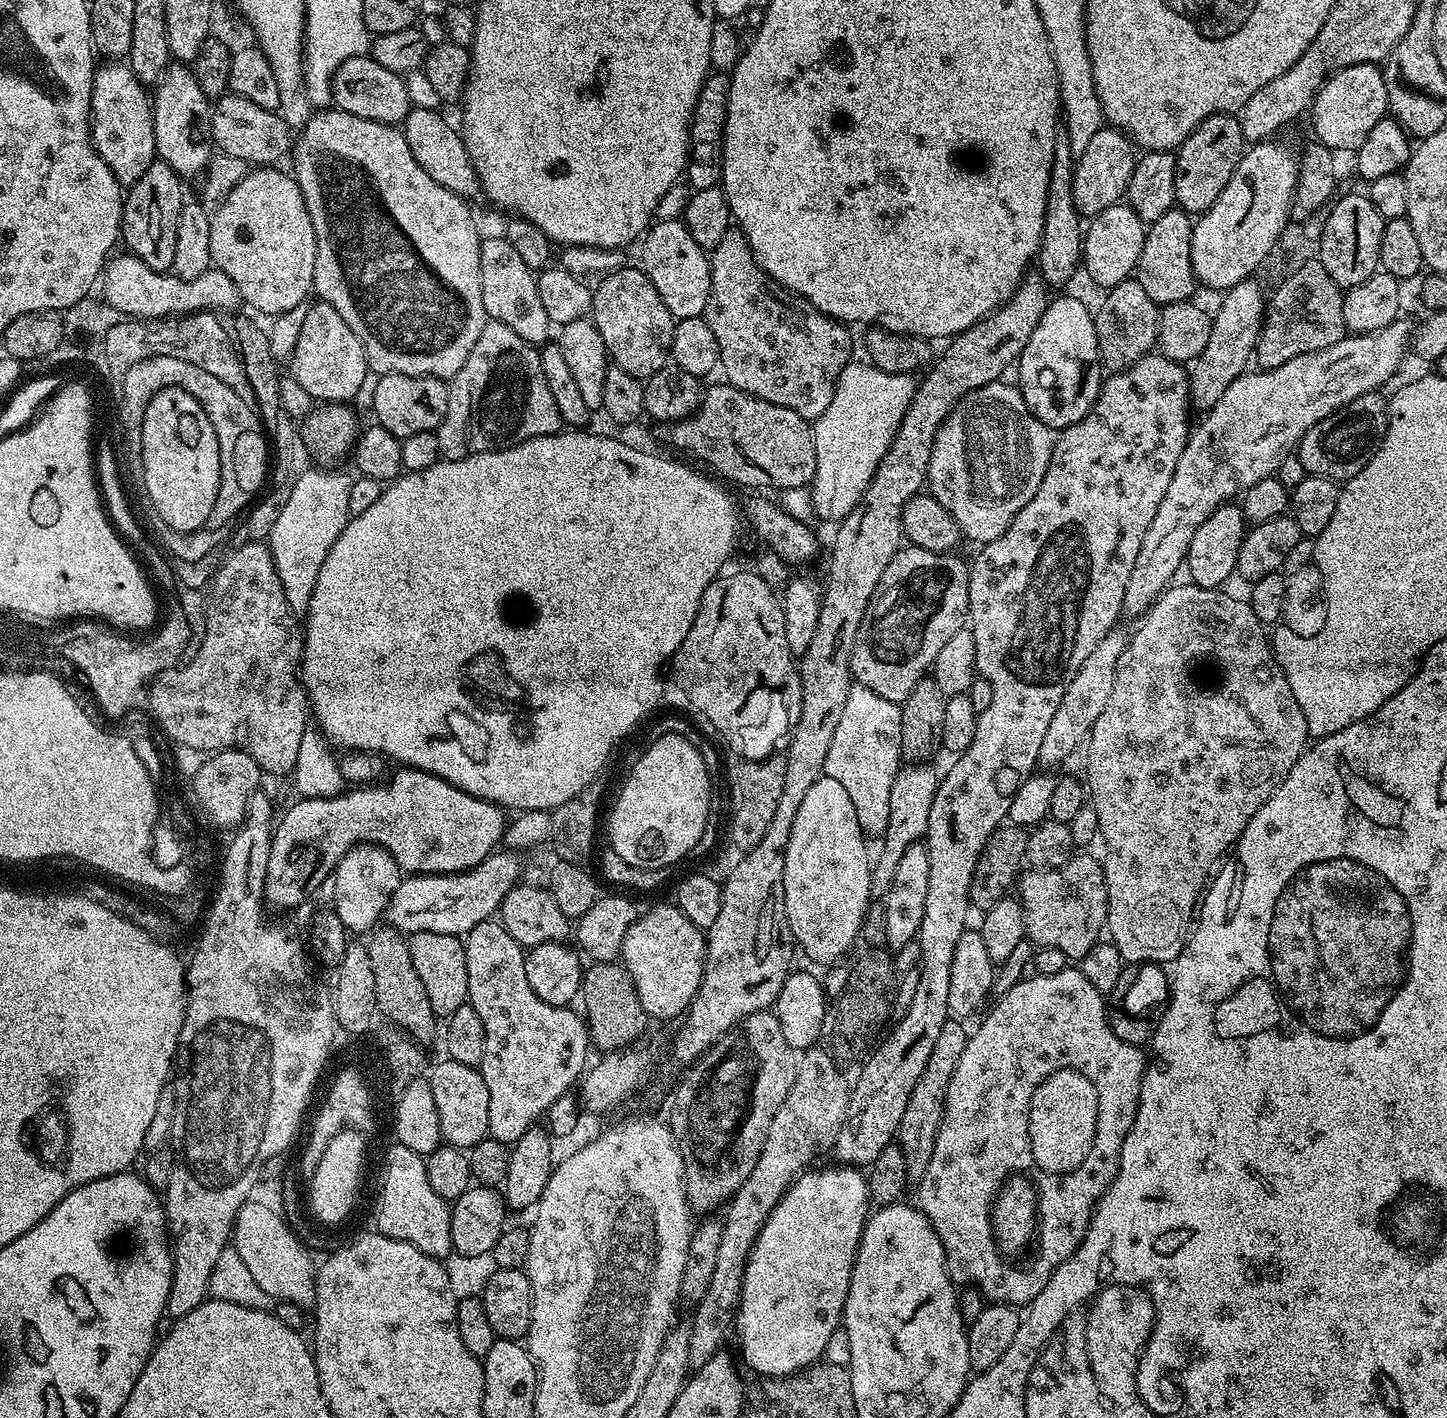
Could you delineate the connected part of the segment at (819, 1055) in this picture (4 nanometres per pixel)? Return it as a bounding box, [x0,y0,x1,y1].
[689,1046,850,1369]

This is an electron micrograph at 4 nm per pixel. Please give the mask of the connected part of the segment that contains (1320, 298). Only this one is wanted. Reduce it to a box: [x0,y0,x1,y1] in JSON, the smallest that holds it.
[1254,258,1349,369]

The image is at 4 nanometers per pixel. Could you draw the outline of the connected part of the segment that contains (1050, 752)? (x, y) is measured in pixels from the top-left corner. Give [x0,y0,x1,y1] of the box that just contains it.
[1039,626,1129,764]

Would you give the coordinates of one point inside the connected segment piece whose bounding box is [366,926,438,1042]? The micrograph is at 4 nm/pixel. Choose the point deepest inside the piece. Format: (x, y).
(400, 997)

